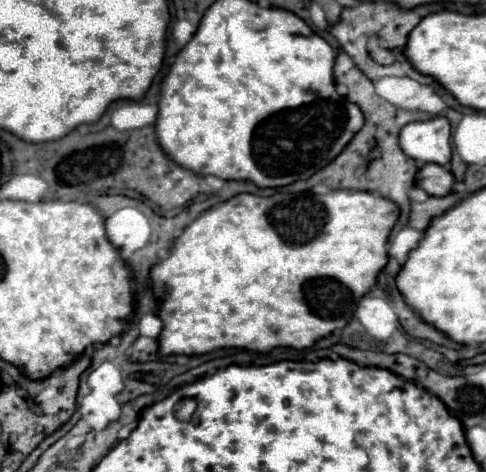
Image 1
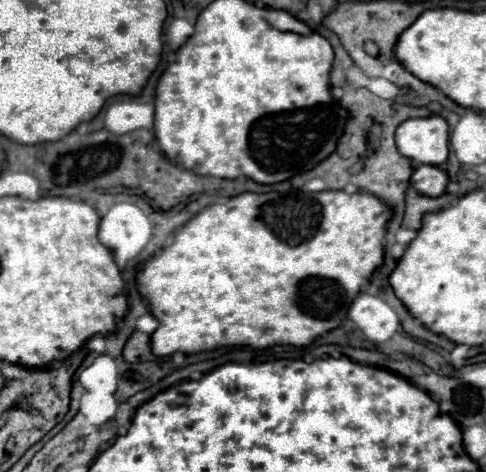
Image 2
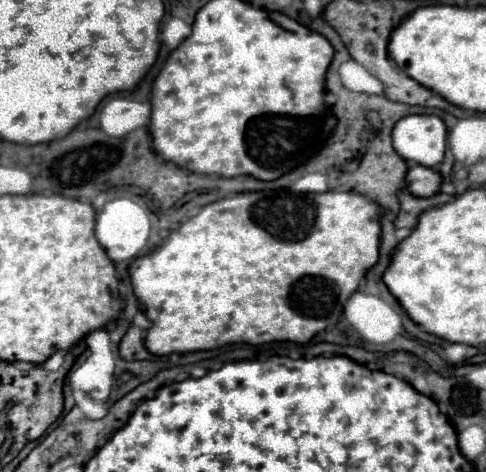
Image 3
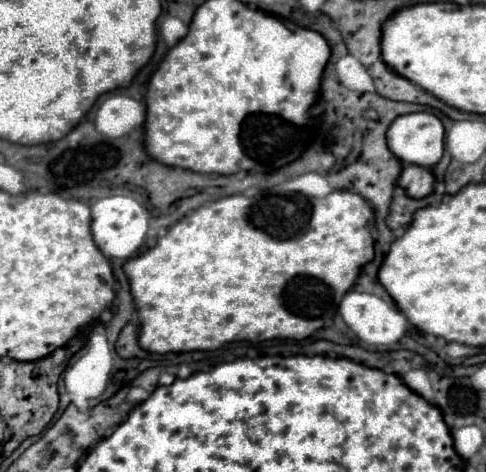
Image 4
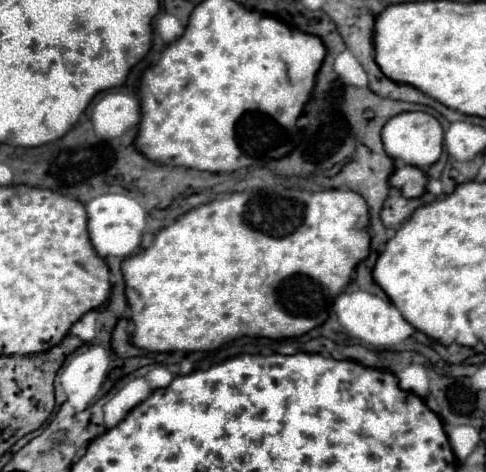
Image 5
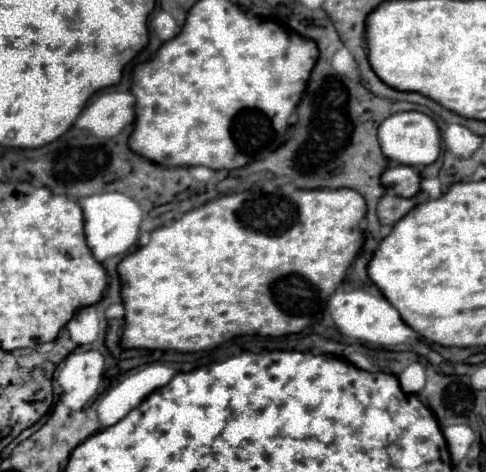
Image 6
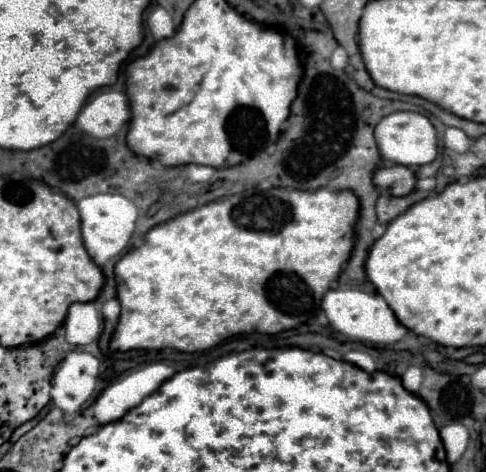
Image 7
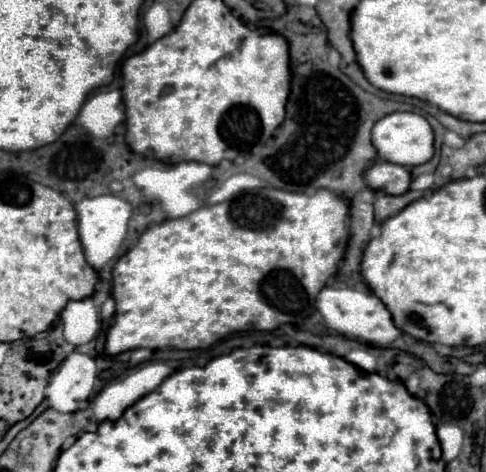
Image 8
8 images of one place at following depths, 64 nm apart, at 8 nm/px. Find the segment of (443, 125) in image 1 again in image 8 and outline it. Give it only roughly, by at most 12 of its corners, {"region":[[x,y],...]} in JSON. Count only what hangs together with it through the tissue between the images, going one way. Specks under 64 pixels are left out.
{"region":[[414,112],[372,128],[382,160],[420,166],[434,156],[434,132]]}

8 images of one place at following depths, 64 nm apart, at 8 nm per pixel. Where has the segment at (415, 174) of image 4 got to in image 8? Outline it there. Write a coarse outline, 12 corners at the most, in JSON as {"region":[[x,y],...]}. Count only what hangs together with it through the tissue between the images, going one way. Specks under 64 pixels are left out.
{"region":[[376,162],[366,170],[372,190],[404,194],[410,188],[408,168]]}

